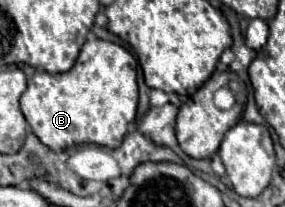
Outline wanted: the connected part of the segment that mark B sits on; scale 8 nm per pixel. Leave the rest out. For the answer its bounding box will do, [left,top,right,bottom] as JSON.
[21,39,137,153]

